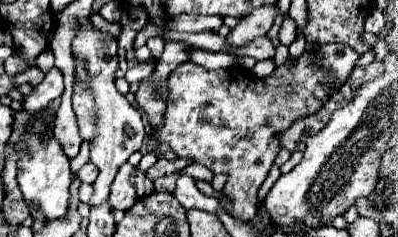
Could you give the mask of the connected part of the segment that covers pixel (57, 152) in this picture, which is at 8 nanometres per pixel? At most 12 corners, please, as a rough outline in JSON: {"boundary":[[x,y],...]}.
{"boundary":[[34,121],[18,183],[34,219],[66,215],[70,159]]}

